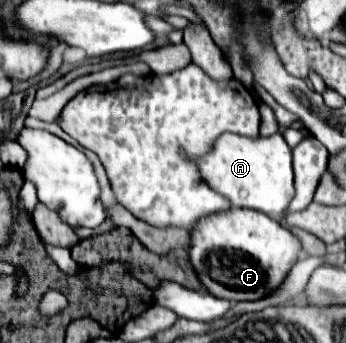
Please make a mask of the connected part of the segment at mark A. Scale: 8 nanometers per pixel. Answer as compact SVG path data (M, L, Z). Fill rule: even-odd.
M280 133L268 138L248 138L240 134L222 134L212 144L212 150L196 158L196 166L204 182L228 198L232 206L250 208L280 220L294 196L294 174L292 174L292 150Z

